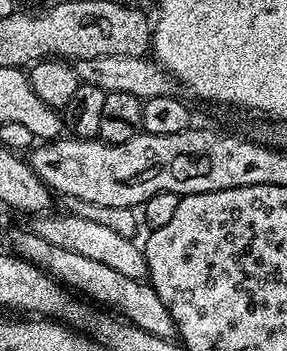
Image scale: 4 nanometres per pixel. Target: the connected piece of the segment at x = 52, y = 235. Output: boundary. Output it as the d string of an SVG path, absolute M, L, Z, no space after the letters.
M47 212L35 215L31 219L33 220L32 224L29 223L29 230L35 236L48 240L48 242L64 248L64 250L70 250L70 252L82 254L86 258L100 261L105 266L116 269L123 276L128 276L128 278L143 281L147 277L148 267L143 249L122 236L116 229L102 222L74 214L53 214Z

